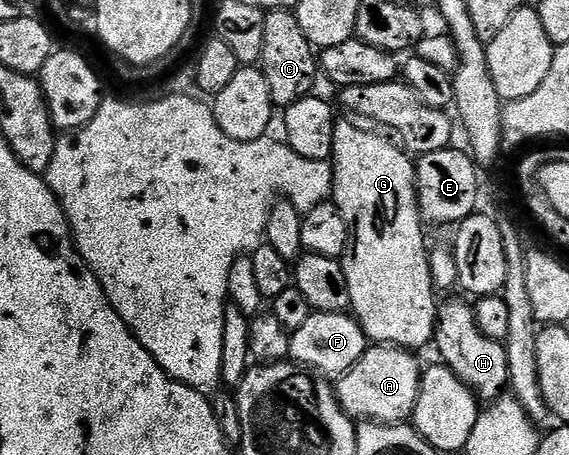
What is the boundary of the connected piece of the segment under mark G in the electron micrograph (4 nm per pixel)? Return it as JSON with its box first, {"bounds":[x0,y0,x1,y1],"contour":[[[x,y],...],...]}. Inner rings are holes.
{"bounds":[332,120,438,352],"contour":[[[352,120],[337,121],[332,145],[332,197],[348,229],[348,251],[342,259],[346,288],[350,288],[350,310],[369,343],[396,346],[419,352],[433,341],[438,313],[438,292],[430,276],[429,247],[424,247],[425,223],[416,203],[416,163],[391,137],[379,138],[359,130]]]}

